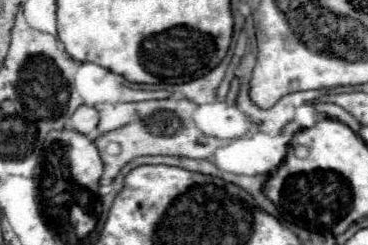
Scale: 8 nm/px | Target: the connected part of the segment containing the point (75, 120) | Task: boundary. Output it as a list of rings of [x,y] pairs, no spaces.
[[[81,105],[69,119],[69,127],[83,133],[83,135],[89,135],[99,123],[99,113],[95,107],[89,107],[89,105]]]

